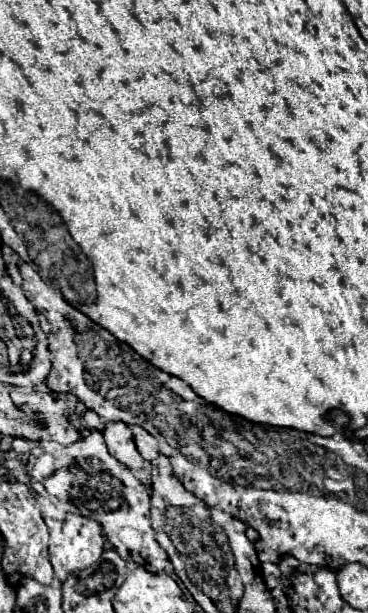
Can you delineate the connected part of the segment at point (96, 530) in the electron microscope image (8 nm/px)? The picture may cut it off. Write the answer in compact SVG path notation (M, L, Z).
M42 511L42 519L50 531L50 543L48 543L48 561L54 569L54 577L62 583L68 579L74 571L90 567L102 551L104 537L100 533L100 527L86 517L78 517L72 513L58 513L58 511Z

